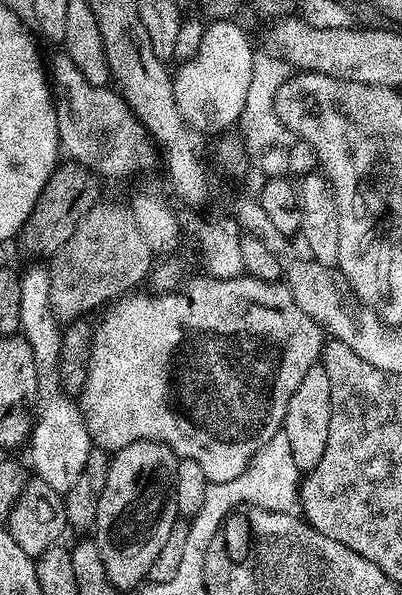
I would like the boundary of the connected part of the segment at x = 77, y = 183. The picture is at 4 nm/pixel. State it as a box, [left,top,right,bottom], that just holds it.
[20,162,100,257]

